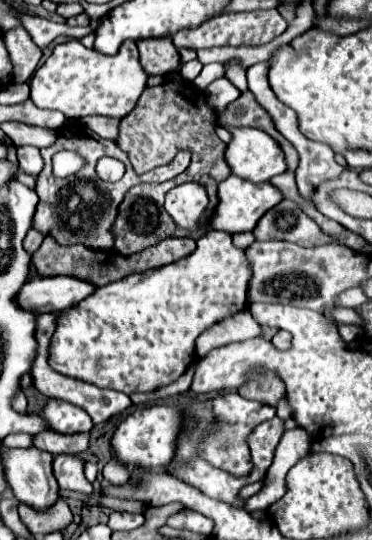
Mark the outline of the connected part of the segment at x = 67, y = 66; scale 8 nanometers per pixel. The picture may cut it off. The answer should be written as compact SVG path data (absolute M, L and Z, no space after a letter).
M78 39L56 45L52 55L40 65L30 81L30 99L36 107L56 109L68 119L82 119L88 115L124 117L134 109L138 97L146 87L148 75L140 67L138 49L134 41L124 41L114 57L102 55L96 49L86 49Z

